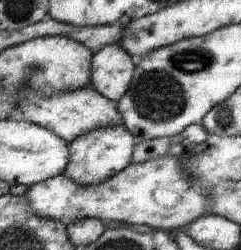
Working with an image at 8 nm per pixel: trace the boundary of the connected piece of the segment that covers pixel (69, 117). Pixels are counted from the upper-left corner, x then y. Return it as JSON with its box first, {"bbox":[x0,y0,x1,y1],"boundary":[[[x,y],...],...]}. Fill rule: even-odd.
{"bbox":[17,87,123,143],"boundary":[[[92,87],[55,94],[55,96],[39,96],[39,94],[35,96],[35,92],[31,92],[27,88],[23,92],[23,96],[19,95],[17,108],[20,111],[18,113],[20,119],[42,126],[68,143],[73,142],[75,138],[79,138],[83,134],[87,134],[87,132],[91,132],[91,130],[123,125],[123,120],[119,112],[117,112],[116,104],[99,94]]]}

